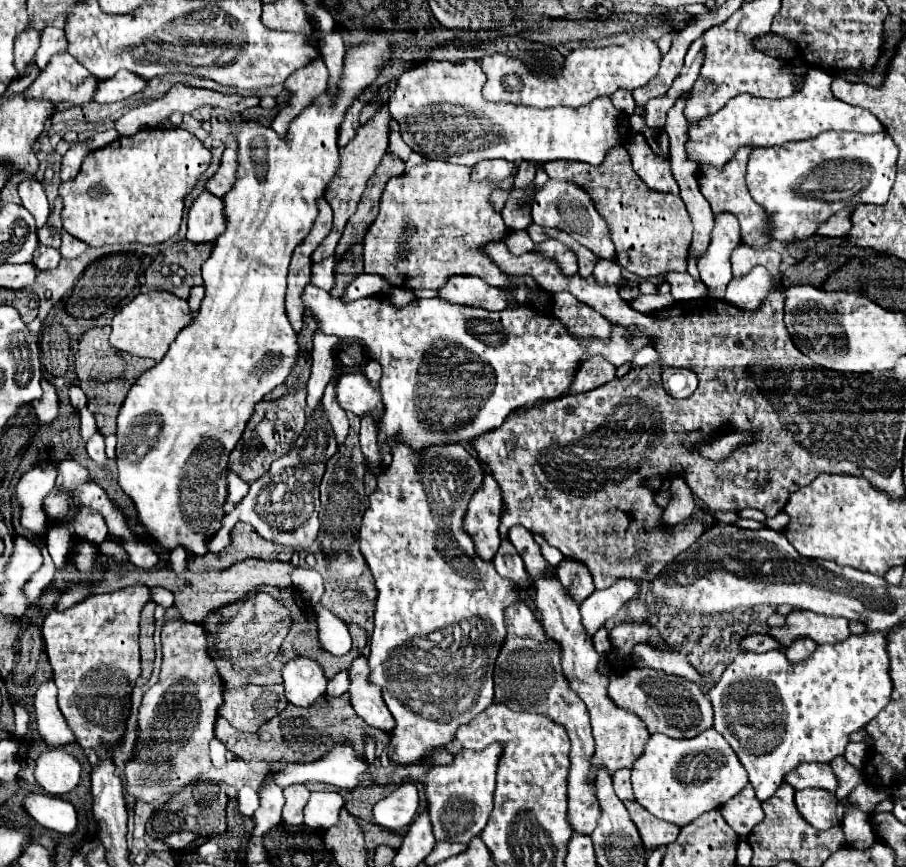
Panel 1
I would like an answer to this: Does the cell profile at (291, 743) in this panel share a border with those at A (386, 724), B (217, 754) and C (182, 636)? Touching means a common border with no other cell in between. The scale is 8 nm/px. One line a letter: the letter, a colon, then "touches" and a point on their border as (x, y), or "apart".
A: touches (361, 718)
B: touches (221, 742)
C: touches (214, 727)

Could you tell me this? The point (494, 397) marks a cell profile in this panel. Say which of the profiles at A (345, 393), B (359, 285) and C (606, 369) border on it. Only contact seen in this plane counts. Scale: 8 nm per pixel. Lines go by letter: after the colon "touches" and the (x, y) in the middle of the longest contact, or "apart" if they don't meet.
A: touches (382, 404)
B: touches (362, 297)
C: touches (585, 360)

